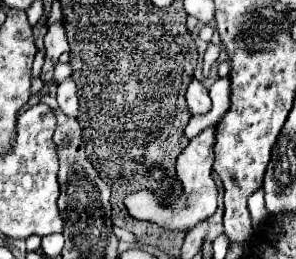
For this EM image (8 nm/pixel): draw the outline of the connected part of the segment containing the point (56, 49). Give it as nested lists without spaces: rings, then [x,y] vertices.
[[[60,19],[48,27],[48,33],[44,37],[44,47],[46,47],[46,55],[44,55],[44,67],[42,67],[40,79],[50,83],[50,81],[54,81],[52,71],[54,71],[54,65],[58,63],[58,57],[70,49],[68,41],[66,41],[66,31],[64,31],[64,19]]]

